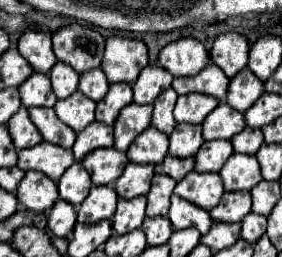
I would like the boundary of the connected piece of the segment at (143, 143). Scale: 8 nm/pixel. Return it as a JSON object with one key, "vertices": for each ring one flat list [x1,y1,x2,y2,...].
{"vertices":[[147,127,141,135,133,139,127,149,127,157,133,163,151,163,157,165,165,159,169,147,169,137,155,127]]}

